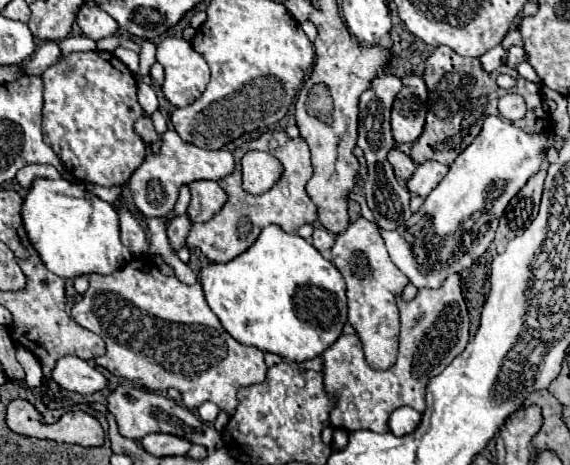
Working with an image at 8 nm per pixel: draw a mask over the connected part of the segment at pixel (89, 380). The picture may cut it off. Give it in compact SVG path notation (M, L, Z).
M65 355L55 363L51 371L51 381L79 395L91 395L107 387L105 375L75 355Z

